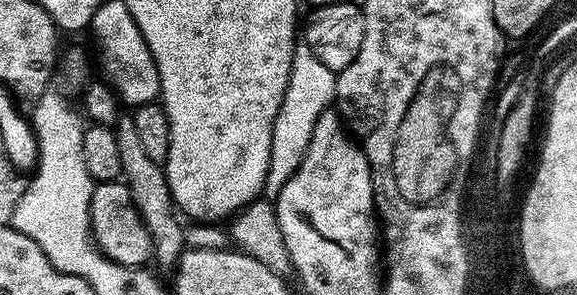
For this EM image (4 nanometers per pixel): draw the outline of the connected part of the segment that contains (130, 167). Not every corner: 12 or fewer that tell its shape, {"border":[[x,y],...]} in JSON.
{"border":[[133,116],[114,134],[121,180],[153,260],[173,270],[187,246],[166,170],[143,150]]}

